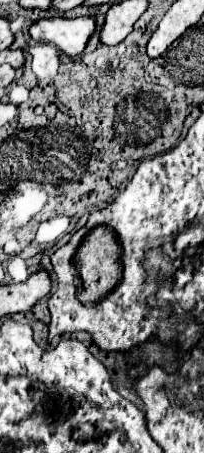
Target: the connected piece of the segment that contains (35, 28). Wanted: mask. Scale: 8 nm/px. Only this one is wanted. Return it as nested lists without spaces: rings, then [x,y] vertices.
[[[51,17],[51,19],[41,19],[33,23],[29,29],[35,41],[51,43],[71,57],[83,53],[93,31],[95,31],[93,17],[77,17],[77,19]]]

